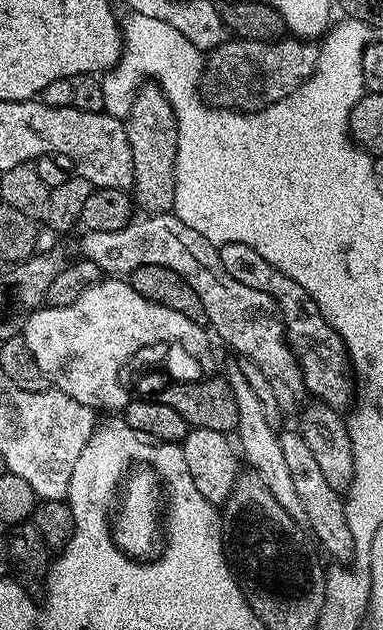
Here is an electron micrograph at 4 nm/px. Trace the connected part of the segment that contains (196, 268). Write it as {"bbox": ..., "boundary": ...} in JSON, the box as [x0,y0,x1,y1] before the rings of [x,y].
{"bbox":[80,213,307,413],"boundary":[[[166,213],[141,218],[115,233],[85,231],[80,254],[95,261],[101,272],[109,277],[127,277],[139,269],[139,265],[163,265],[175,269],[203,301],[205,319],[215,335],[217,330],[216,338],[221,338],[231,350],[238,351],[241,359],[250,359],[259,365],[263,377],[267,377],[271,389],[275,389],[275,401],[279,401],[283,413],[300,412],[307,403],[303,373],[289,348],[281,310],[275,300],[259,289],[251,289],[251,285],[243,285],[243,281],[235,281],[235,277],[223,269],[221,253],[215,244],[207,241],[207,237],[199,237],[195,229],[183,225],[176,215]]]}

